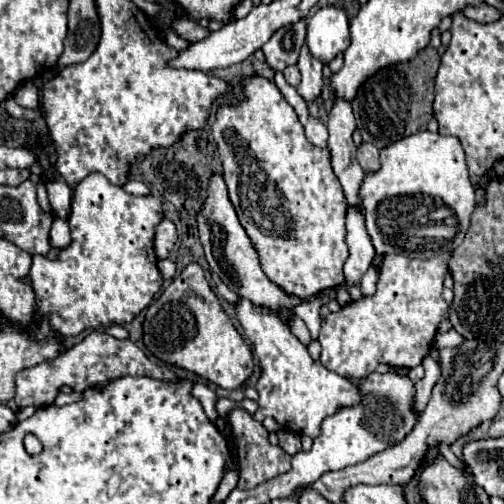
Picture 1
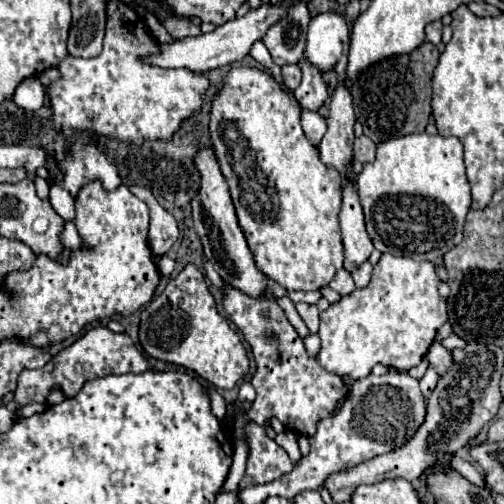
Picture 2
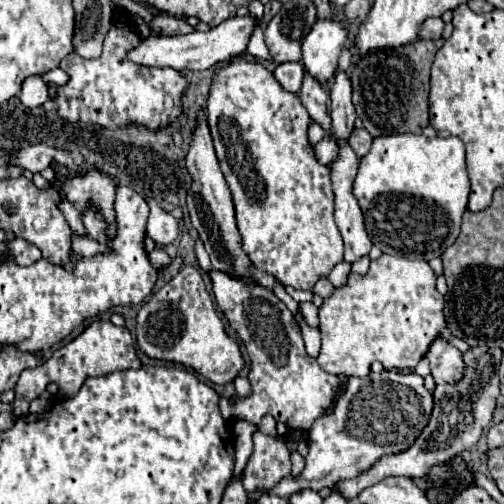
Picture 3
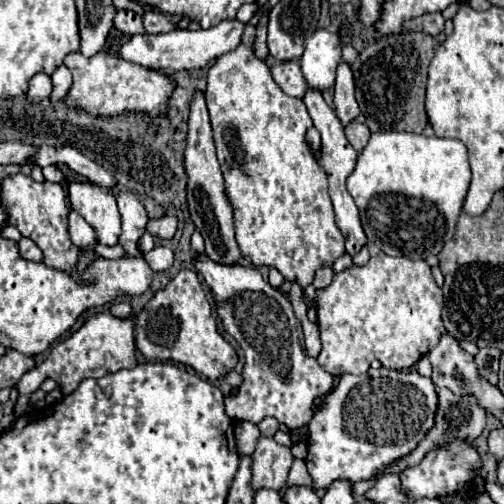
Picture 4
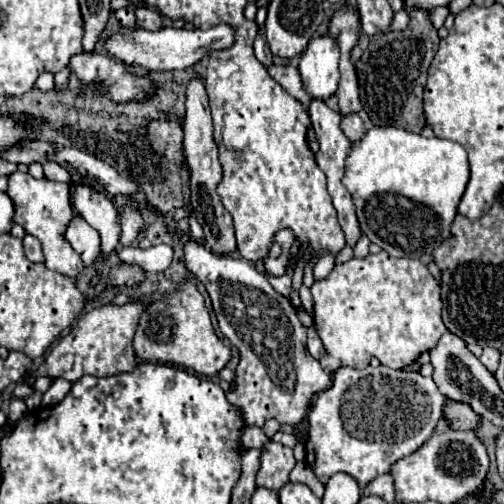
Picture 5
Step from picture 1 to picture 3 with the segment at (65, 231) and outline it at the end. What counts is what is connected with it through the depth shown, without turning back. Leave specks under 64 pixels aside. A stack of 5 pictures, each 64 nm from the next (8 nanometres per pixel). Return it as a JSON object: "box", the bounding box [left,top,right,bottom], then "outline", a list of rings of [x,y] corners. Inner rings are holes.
{"box":[72,234,108,256],"outline":[[[72,234],[72,248],[76,254],[80,256],[96,256],[100,252],[108,252],[108,248],[104,248],[104,244],[92,240],[92,238],[82,238]]]}

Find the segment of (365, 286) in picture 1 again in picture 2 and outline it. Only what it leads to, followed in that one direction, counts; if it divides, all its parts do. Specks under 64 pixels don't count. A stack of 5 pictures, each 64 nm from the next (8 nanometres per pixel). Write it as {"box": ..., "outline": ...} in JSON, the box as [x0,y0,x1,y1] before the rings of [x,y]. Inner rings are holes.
{"box":[352,260,372,288],"outline":[[[366,260],[366,262],[364,262],[360,268],[356,268],[356,272],[352,272],[352,278],[354,278],[356,286],[360,286],[360,288],[368,286],[370,276],[372,276],[372,264],[370,264],[368,260]]]}

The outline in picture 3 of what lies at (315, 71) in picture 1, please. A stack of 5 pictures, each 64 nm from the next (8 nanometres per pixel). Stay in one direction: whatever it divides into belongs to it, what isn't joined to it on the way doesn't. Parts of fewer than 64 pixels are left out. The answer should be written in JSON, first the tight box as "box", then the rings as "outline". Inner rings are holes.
{"box":[298,74,332,136],"outline":[[[304,74],[304,84],[302,84],[300,92],[298,92],[298,98],[306,106],[312,120],[318,122],[324,128],[326,136],[330,136],[332,134],[332,118],[328,116],[328,108],[326,108],[328,94],[320,86],[320,82],[316,82],[312,76]]]}

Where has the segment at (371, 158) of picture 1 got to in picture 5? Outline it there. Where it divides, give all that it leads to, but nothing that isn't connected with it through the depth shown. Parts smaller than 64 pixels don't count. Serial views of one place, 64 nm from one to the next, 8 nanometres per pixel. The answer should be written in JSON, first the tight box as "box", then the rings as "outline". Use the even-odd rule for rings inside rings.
{"box":[340,114,366,142],"outline":[[[358,114],[342,116],[340,128],[342,128],[342,132],[344,132],[352,142],[354,142],[354,140],[360,140],[360,138],[364,136],[364,132],[366,132],[366,126],[364,126],[364,122],[360,120]]]}

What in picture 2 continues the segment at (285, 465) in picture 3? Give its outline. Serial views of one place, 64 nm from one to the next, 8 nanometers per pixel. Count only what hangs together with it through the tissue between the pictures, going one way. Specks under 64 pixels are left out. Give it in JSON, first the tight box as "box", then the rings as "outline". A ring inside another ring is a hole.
{"box":[240,422,294,488],"outline":[[[248,422],[244,426],[244,432],[248,436],[250,444],[250,456],[248,456],[248,466],[246,474],[240,482],[240,488],[256,486],[256,484],[268,484],[288,472],[292,472],[294,464],[288,458],[286,450],[278,446],[272,438],[266,436],[264,426]]]}

